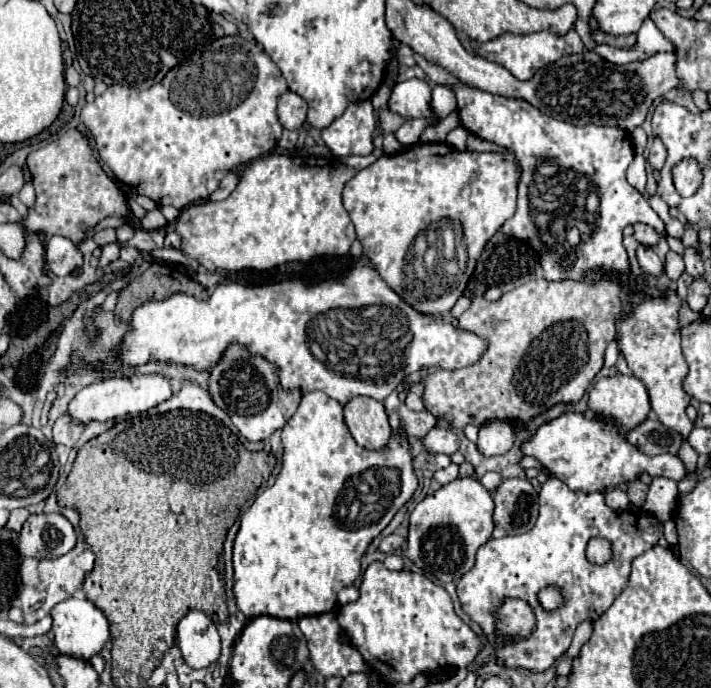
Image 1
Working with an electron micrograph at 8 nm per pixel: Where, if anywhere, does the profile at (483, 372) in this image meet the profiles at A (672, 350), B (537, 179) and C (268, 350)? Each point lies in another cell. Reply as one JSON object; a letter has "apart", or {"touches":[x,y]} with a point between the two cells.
{"A":{"touches":[622,319]},"B":{"touches":[561,280]},"C":{"touches":[467,365]}}

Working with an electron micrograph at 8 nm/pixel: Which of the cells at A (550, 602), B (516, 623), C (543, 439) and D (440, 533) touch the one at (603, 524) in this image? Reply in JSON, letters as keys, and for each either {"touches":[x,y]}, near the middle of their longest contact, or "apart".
{"A":{"touches":[542,605]},"B":{"touches":[531,609]},"C":{"touches":[574,489]},"D":{"touches":[474,559]}}

